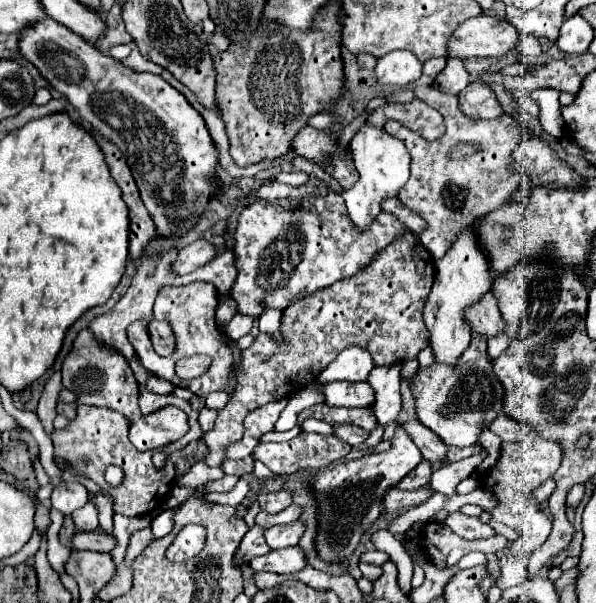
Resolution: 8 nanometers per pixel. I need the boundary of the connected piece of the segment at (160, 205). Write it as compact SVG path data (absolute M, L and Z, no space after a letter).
M43 18L31 26L25 26L25 30L19 36L17 50L41 72L41 76L49 82L51 88L55 88L69 100L69 104L79 112L81 120L87 126L101 130L101 134L105 134L105 138L117 144L117 148L125 154L129 168L133 170L141 198L145 202L145 208L157 224L159 234L163 238L185 236L187 230L191 230L197 224L199 216L207 210L211 198L217 192L211 186L211 178L215 178L217 150L213 146L213 140L207 132L203 118L185 100L185 96L177 92L171 84L167 84L161 76L155 76L151 72L133 72L131 68L123 66L111 56L99 52L85 38L61 26L53 18Z

